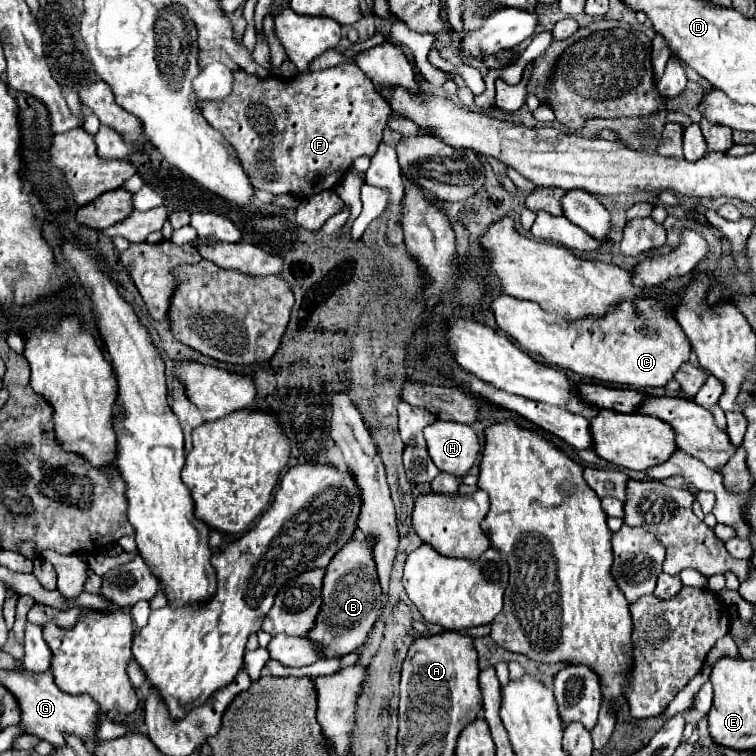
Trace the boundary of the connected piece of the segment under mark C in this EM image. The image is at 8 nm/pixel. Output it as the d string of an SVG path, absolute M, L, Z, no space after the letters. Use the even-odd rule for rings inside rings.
M505 294L491 302L491 310L499 328L515 338L523 350L543 356L547 364L561 366L563 370L571 370L579 376L597 378L601 382L633 388L665 386L679 366L689 360L691 352L691 344L675 316L663 316L663 308L655 308L655 304L647 304L647 300L631 300L613 308L627 310L627 320L609 314L603 318L587 316L583 320L569 322L541 310L535 302L517 300Z

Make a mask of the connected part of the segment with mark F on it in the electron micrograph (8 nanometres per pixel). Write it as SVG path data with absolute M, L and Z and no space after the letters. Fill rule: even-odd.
M349 62L313 74L297 74L287 80L275 76L259 80L257 76L251 76L239 68L235 70L231 96L227 96L227 100L209 100L199 108L203 118L215 130L219 130L235 148L241 166L255 188L273 194L287 192L297 198L307 198L323 190L333 190L355 158L371 158L377 152L383 128L387 124L387 116L391 114L391 108L375 92L371 80L367 80L367 76L357 64Z

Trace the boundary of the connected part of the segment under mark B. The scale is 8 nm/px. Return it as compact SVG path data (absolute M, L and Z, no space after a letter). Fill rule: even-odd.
M349 542L329 562L323 578L323 608L315 620L315 628L305 638L323 648L323 658L341 658L355 652L371 632L381 610L381 586L377 580L375 562L371 556L371 542Z

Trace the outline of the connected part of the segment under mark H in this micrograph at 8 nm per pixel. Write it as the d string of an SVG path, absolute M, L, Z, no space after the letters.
M435 420L425 428L429 456L441 472L465 476L479 456L479 438L471 426Z

